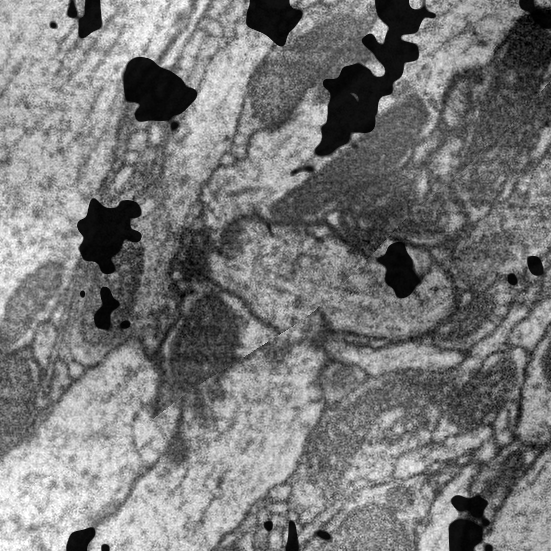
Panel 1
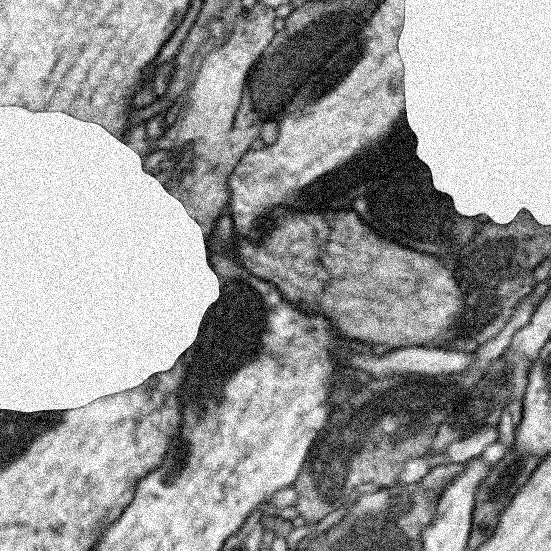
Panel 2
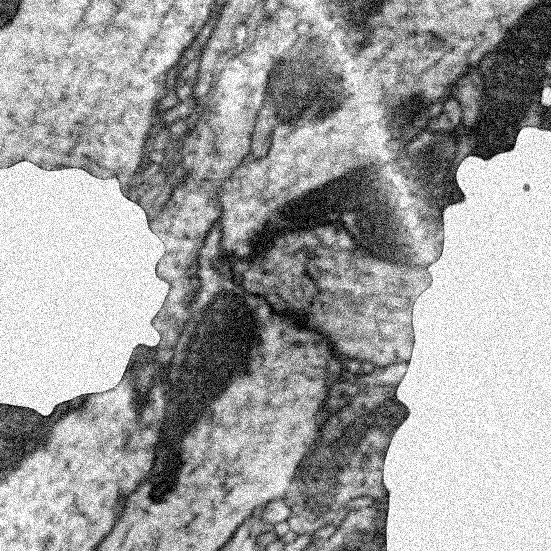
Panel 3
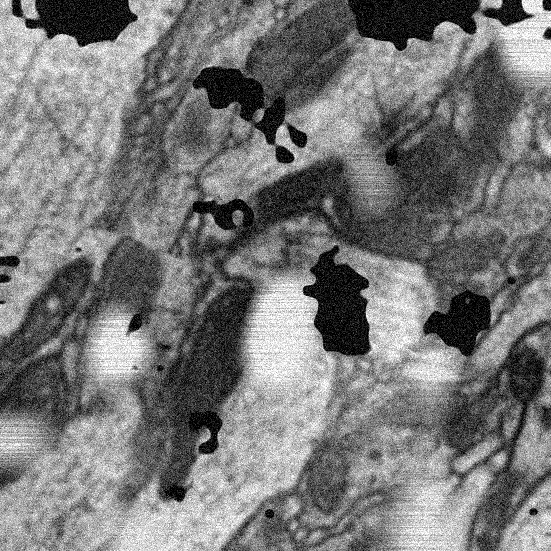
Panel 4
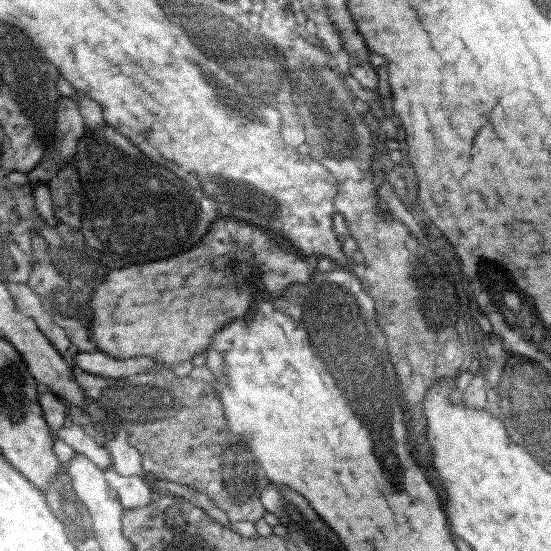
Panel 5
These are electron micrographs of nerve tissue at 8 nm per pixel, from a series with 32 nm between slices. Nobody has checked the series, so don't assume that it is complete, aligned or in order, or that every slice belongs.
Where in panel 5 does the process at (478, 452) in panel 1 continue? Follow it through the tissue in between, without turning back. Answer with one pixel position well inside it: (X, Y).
(64, 453)

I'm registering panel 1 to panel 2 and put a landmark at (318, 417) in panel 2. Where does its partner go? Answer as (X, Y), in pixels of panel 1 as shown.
(314, 412)

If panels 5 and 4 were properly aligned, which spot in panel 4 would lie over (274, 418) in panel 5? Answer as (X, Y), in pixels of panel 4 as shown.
(291, 424)

